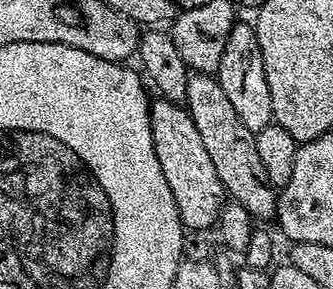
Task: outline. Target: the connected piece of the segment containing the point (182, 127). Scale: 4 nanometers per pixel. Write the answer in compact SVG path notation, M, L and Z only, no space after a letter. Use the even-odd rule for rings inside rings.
M157 97L150 106L150 128L154 156L158 156L158 164L162 164L162 176L166 176L170 192L174 192L174 204L180 213L180 221L189 230L207 231L215 227L220 207L226 201L226 191L222 180L218 180L218 172L214 172L214 163L187 109L179 102L168 102L165 98Z

